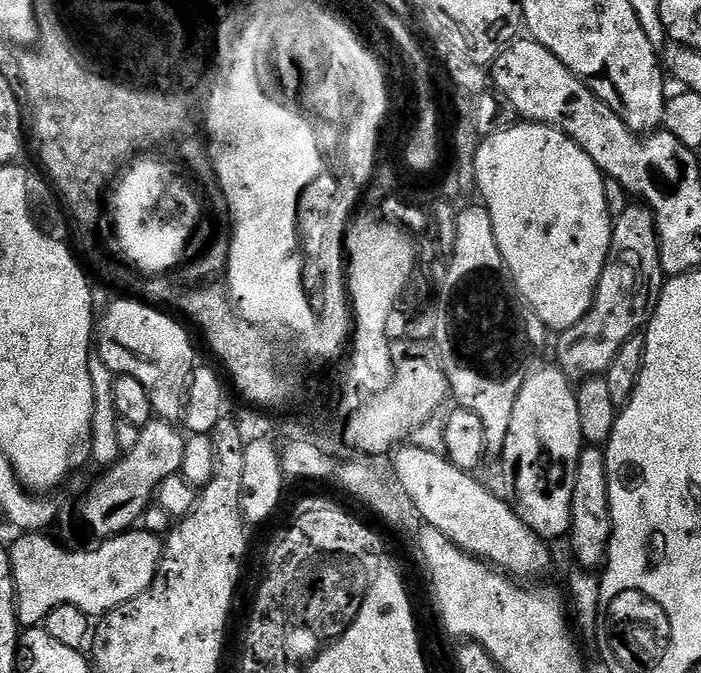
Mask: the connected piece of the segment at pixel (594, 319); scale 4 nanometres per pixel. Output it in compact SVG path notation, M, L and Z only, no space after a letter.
M640 202L629 203L626 211L615 217L612 225L610 254L606 258L606 267L596 287L592 305L582 319L574 322L566 331L559 333L556 339L556 360L561 372L573 381L579 382L589 376L607 373L620 347L626 338L637 335L647 325L648 317L656 308L660 292L664 288L666 277L660 268L660 252L657 250L656 220L652 212Z

